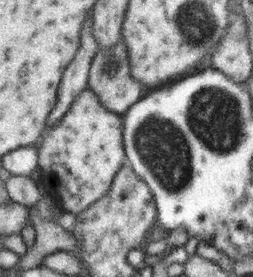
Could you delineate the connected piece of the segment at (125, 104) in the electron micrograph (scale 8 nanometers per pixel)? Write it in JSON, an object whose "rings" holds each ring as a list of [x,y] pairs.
{"rings":[[[124,40],[110,50],[100,47],[88,73],[88,87],[97,92],[106,108],[121,115],[142,99],[144,87],[133,78]]]}

